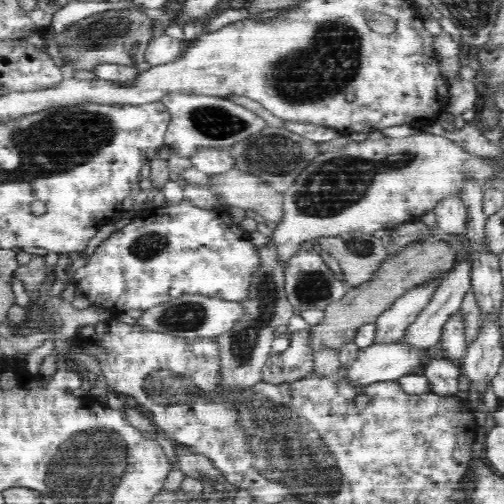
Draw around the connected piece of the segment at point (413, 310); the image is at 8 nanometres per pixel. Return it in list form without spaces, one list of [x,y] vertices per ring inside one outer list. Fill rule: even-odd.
[[[439,279],[423,286],[423,289],[410,292],[409,295],[400,297],[380,314],[374,323],[377,334],[374,336],[375,345],[388,345],[405,338],[407,329],[417,322],[418,314],[430,302],[432,294],[438,288]]]

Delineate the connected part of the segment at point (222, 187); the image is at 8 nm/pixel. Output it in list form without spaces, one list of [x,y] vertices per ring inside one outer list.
[[[232,168],[209,179],[210,190],[228,206],[256,211],[276,223],[283,217],[283,193],[261,178]]]

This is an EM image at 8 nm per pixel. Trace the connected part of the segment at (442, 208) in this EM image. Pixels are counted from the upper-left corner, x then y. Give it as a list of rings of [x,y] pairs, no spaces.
[[[460,196],[443,198],[434,208],[435,226],[448,234],[465,234],[467,208]]]

